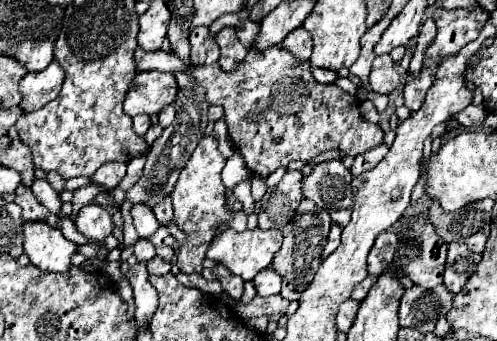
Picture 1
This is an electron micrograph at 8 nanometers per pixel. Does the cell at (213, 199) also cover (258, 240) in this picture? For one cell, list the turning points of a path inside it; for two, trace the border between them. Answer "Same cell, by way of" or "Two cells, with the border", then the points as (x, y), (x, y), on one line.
Two cells, with the border (226, 227), (230, 229), (235, 229), (239, 232), (245, 231), (247, 229)

